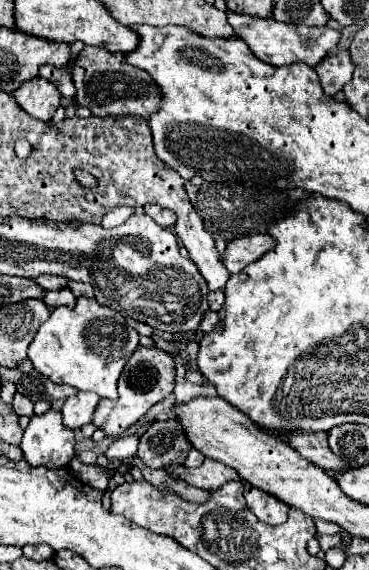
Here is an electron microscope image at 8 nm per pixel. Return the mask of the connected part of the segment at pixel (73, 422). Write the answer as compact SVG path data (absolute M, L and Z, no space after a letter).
M77 392L75 396L67 398L63 404L63 422L71 428L77 430L83 424L89 424L95 412L95 406L101 398L95 392Z

